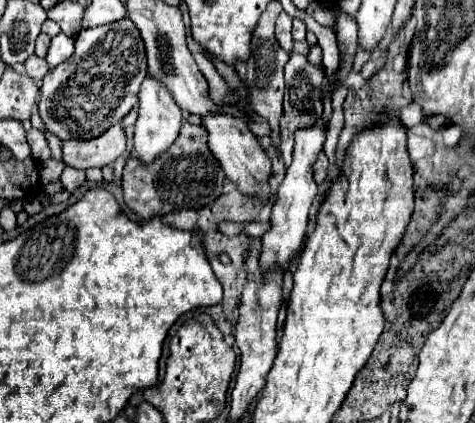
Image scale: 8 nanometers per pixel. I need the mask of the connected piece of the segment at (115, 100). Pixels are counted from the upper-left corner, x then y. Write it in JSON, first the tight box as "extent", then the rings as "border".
{"extent":[39,17,147,141],"border":[[[129,17],[83,29],[75,35],[73,55],[43,77],[39,115],[49,133],[61,141],[93,139],[119,123],[135,105],[141,81],[147,77],[147,59],[139,29]]]}

